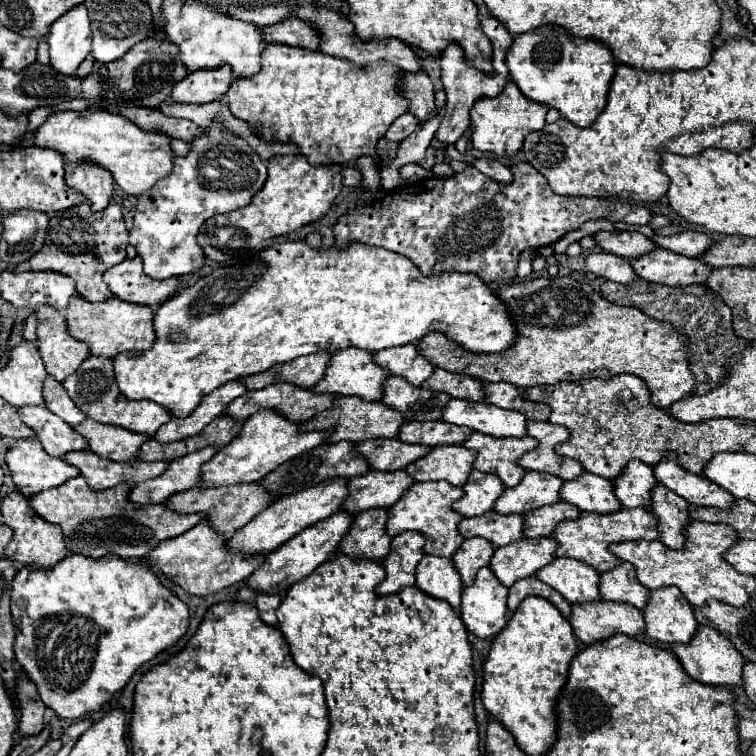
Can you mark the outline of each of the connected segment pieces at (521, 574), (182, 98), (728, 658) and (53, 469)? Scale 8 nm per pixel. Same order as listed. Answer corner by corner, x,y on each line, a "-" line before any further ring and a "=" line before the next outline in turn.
552,537
518,539
494,551
490,567
502,585
510,587
518,579
532,577
544,565
554,561
558,543
=
216,67
216,71
194,71
174,85
172,99
176,103
194,105
210,103
220,99
228,91
232,79
234,75
232,71
228,71
228,67
=
700,627
700,633
688,643
688,645
670,645
670,649
676,653
680,663
684,663
684,671
706,685
722,685
722,687
740,687
742,685
742,669
744,669
744,657
712,627
=
38,439
16,441
6,453
6,465
12,473
12,481
18,485
18,491
28,497
80,475
80,471
70,463
64,463
62,457
48,455
40,447

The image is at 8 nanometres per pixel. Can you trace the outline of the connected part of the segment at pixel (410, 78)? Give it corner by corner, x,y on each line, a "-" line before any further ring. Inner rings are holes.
404,73
404,95
410,101
410,113
420,121
426,123
432,117
436,117
436,99
434,99
434,87
430,77
420,73

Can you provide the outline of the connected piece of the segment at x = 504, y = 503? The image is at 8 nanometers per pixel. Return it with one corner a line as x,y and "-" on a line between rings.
526,471
522,483
518,483
512,489
506,489
504,495
496,501
494,511
498,513
528,513
532,509
552,505
560,501
560,487
562,479
556,475
544,475
540,471

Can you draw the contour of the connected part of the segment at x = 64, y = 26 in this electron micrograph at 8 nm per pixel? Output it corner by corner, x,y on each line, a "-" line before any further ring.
82,3
66,11
50,27
50,65
62,75
74,75
78,65
92,51
92,31
88,9

